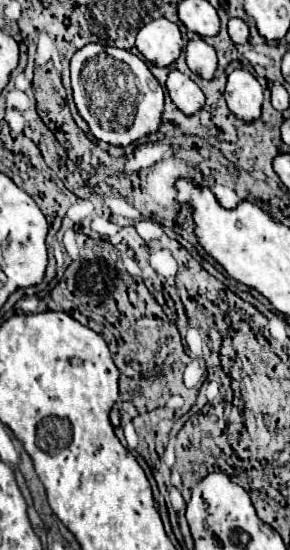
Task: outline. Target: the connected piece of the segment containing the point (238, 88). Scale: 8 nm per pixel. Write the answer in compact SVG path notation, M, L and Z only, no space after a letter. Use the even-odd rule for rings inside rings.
M233 70L227 78L225 100L229 110L241 120L255 120L261 114L263 88L247 70Z

